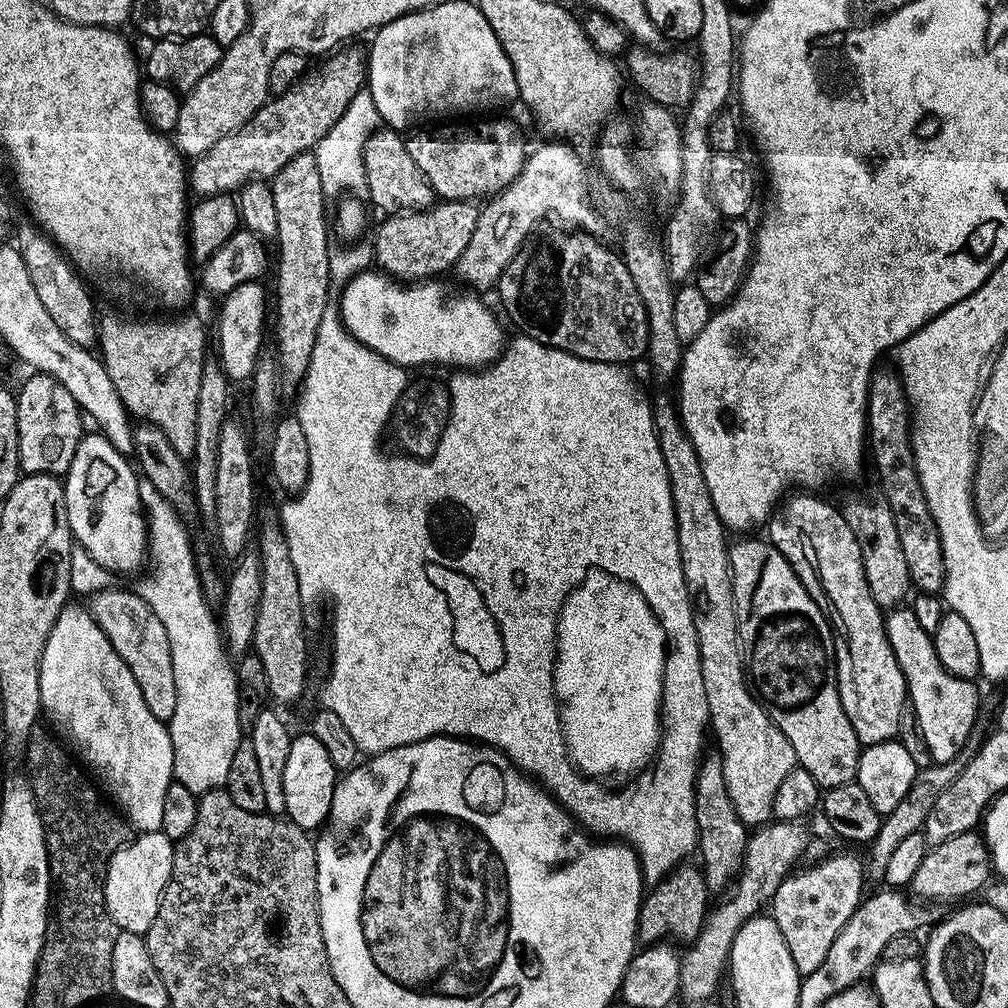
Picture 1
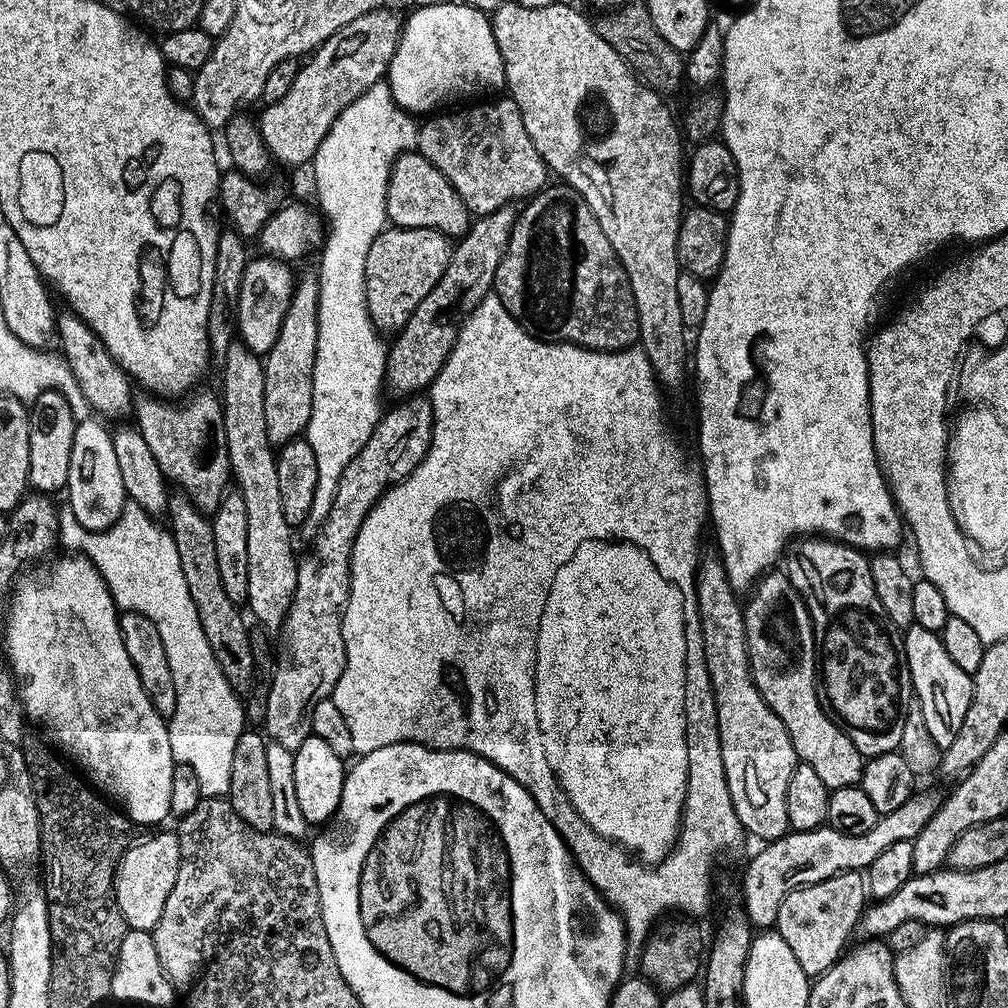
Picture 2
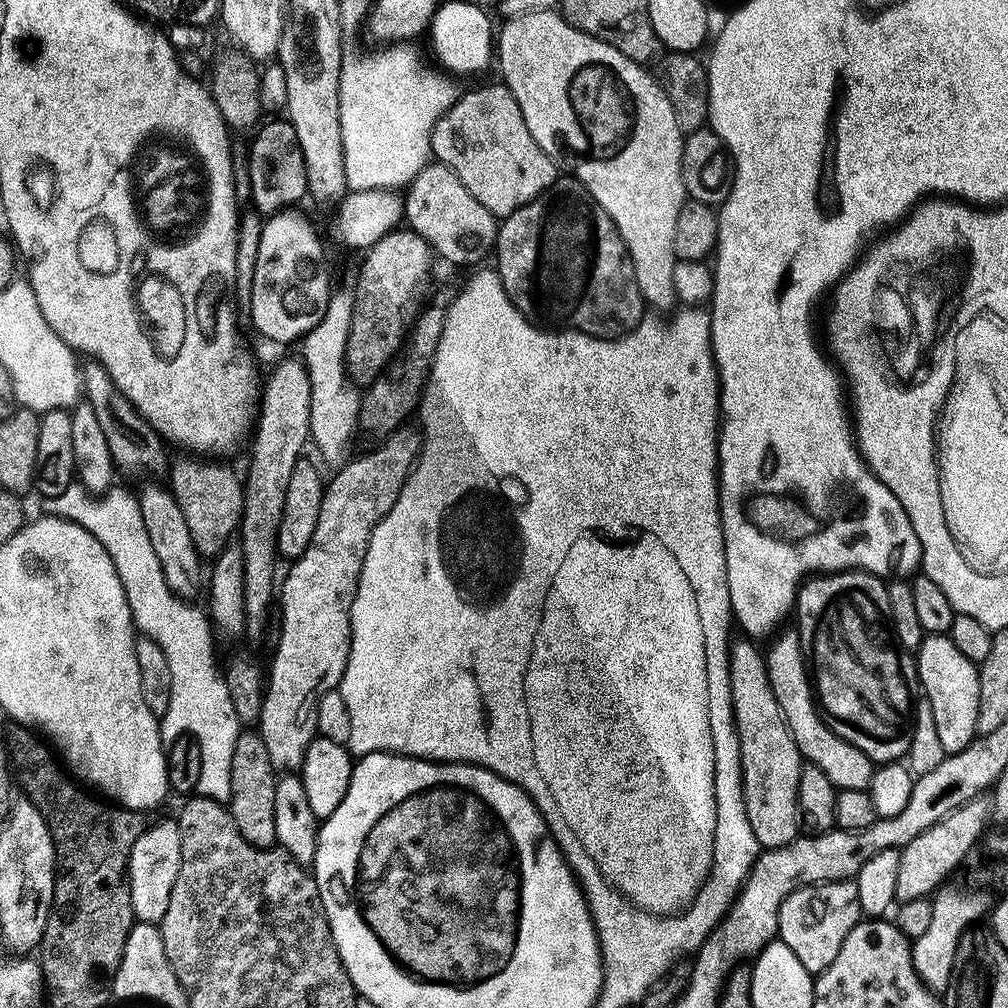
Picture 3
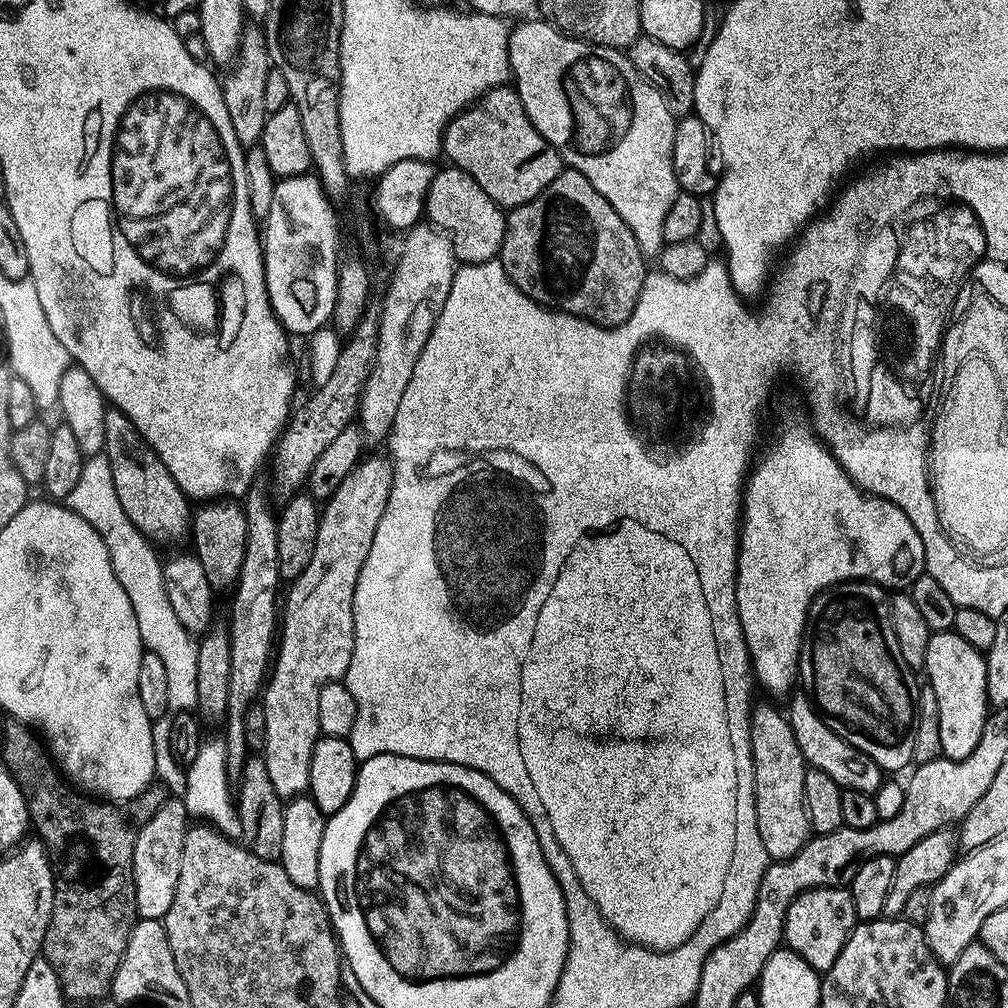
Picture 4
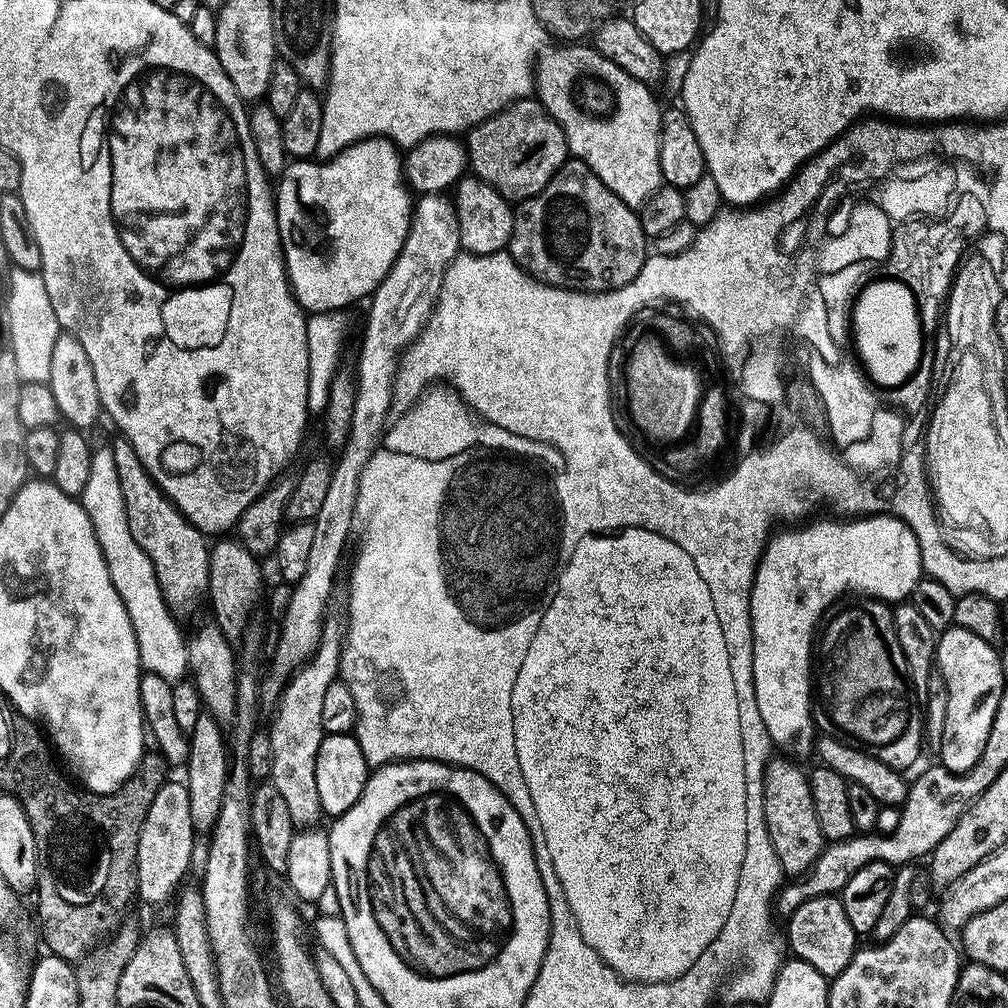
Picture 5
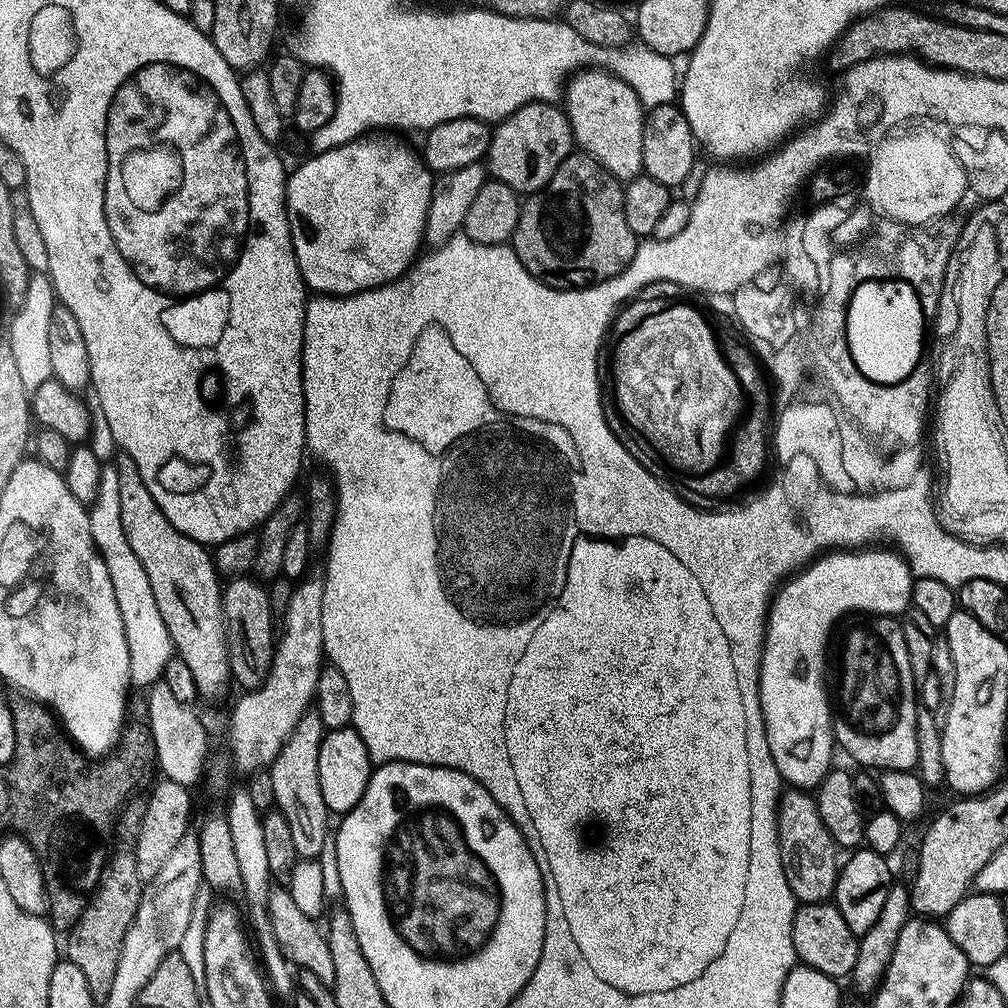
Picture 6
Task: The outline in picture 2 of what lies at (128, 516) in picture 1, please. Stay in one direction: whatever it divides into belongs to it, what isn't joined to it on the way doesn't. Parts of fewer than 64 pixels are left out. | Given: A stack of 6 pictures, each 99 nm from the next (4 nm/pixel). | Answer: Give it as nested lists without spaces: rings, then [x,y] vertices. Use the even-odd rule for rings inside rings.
[[[91,418],[77,423],[74,446],[70,446],[70,474],[66,497],[72,507],[72,520],[90,531],[111,529],[124,510],[126,497],[122,486],[122,473],[118,470],[118,457],[114,454],[112,432]]]

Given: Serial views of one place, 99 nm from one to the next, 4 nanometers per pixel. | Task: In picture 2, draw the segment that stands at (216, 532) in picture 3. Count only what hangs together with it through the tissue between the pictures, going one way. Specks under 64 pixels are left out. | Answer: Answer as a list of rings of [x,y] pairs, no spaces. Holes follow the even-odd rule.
[[[193,391],[179,402],[144,394],[134,404],[134,424],[139,428],[162,474],[201,510],[215,510],[230,484],[224,410],[212,392]]]

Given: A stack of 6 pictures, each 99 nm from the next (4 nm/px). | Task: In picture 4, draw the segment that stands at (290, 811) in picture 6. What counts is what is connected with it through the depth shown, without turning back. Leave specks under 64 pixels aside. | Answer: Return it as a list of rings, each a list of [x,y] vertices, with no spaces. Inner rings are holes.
[[[372,456],[361,459],[360,463],[353,468],[352,472],[344,481],[336,488],[336,493],[323,505],[320,512],[320,525],[318,526],[318,538],[314,546],[314,558],[310,558],[310,566],[306,566],[306,570],[302,570],[302,574],[298,574],[296,580],[291,581],[287,585],[288,597],[282,600],[282,635],[278,640],[278,651],[274,656],[274,667],[271,669],[270,675],[266,680],[266,687],[262,692],[262,705],[266,716],[266,732],[265,746],[262,751],[264,761],[266,762],[266,771],[270,774],[270,782],[274,782],[274,790],[278,790],[281,798],[291,798],[293,796],[302,796],[309,791],[308,783],[310,782],[310,758],[317,740],[320,739],[322,733],[318,726],[318,694],[321,688],[325,688],[328,684],[335,684],[343,681],[348,674],[350,666],[350,658],[354,650],[354,642],[356,641],[356,627],[354,626],[354,594],[356,593],[356,583],[360,577],[362,566],[366,562],[366,558],[372,549],[372,543],[376,537],[376,527],[380,525],[380,519],[385,510],[388,509],[388,499],[390,498],[390,490],[392,489],[392,466],[393,461],[380,456]]]

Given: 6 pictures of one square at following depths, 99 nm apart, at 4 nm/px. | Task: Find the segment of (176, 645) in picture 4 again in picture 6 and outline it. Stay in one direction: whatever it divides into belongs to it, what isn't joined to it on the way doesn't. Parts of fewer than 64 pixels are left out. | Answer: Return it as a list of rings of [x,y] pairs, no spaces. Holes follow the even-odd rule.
[[[114,466],[102,467],[102,478],[98,482],[98,498],[95,508],[88,512],[88,525],[92,540],[96,543],[96,551],[106,562],[106,570],[110,574],[110,582],[114,582],[114,598],[122,614],[122,626],[126,634],[126,646],[130,654],[130,681],[141,690],[147,690],[164,675],[166,662],[174,654],[172,639],[162,622],[162,614],[158,614],[158,606],[154,602],[154,590],[150,590],[150,578],[146,578],[146,570],[142,570],[142,562],[138,562],[134,550],[126,540],[126,530],[120,528],[122,512],[116,509],[118,504],[118,470]]]

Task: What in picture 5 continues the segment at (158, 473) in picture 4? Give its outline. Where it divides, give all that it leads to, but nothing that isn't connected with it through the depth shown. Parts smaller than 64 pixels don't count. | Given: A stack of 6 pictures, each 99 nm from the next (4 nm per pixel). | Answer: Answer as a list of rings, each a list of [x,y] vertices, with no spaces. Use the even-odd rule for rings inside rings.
[[[123,438],[110,444],[114,454],[114,466],[118,466],[118,482],[122,482],[122,502],[130,540],[141,547],[154,566],[158,586],[164,595],[164,603],[177,617],[183,618],[199,606],[208,591],[208,558],[210,544],[205,533],[200,532],[183,514],[164,497],[164,491],[150,478],[142,466],[134,446]]]

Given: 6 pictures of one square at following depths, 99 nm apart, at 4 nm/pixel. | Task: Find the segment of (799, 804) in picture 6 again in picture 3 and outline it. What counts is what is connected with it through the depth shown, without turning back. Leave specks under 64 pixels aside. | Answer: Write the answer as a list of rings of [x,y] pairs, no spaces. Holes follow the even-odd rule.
[[[748,638],[733,639],[728,649],[728,665],[730,666],[730,694],[732,695],[732,716],[736,720],[736,733],[738,734],[738,742],[740,743],[740,777],[744,779],[744,813],[750,822],[750,830],[754,830],[754,838],[758,841],[761,849],[777,848],[778,846],[786,846],[791,840],[796,839],[801,831],[800,823],[800,807],[796,805],[798,802],[798,778],[800,777],[800,769],[802,767],[802,757],[798,746],[794,746],[794,738],[790,734],[790,730],[786,726],[786,718],[782,714],[782,710],[778,706],[778,698],[774,698],[774,690],[770,690],[770,678],[766,670],[766,662],[764,661],[765,653],[755,648],[753,641]]]

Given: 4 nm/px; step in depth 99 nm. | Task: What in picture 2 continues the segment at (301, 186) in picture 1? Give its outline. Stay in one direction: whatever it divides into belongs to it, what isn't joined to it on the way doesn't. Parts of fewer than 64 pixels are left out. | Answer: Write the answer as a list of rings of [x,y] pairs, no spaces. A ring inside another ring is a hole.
[[[315,271],[308,272],[295,281],[290,306],[286,310],[286,318],[282,318],[282,330],[278,330],[278,338],[274,338],[274,346],[263,357],[264,385],[266,394],[266,434],[268,441],[279,446],[297,439],[307,429],[310,422],[310,410],[314,406],[314,358],[318,354],[318,298],[320,282]]]

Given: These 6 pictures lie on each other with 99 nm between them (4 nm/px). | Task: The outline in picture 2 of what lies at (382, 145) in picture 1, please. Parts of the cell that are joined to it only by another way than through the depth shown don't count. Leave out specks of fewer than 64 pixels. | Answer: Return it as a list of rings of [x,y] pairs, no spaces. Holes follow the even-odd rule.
[[[409,150],[401,152],[397,156],[396,161],[392,164],[392,173],[388,175],[388,189],[386,190],[386,210],[388,211],[388,219],[397,228],[433,228],[438,230],[444,236],[449,238],[460,238],[468,231],[470,225],[470,213],[466,205],[462,202],[462,198],[458,196],[458,190],[454,190],[454,186],[450,186],[450,182],[442,174],[440,168],[435,168],[430,162],[426,162],[426,158],[418,150]]]

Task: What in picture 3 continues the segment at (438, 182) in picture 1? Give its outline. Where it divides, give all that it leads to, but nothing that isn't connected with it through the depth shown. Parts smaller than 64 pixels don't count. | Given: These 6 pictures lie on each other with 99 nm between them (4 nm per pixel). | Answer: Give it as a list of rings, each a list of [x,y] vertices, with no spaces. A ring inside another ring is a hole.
[[[503,82],[484,84],[481,88],[472,88],[468,93],[457,95],[455,102],[441,114],[438,122],[432,127],[432,154],[439,163],[446,167],[490,210],[490,214],[503,218],[514,214],[534,198],[538,198],[558,179],[558,165],[534,142],[534,134],[526,130],[526,118]]]

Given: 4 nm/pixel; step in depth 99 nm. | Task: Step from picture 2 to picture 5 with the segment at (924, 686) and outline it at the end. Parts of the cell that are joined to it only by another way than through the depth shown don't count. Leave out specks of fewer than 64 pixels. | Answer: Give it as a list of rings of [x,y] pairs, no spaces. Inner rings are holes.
[[[950,627],[939,633],[936,641],[935,671],[946,678],[946,730],[942,730],[942,746],[938,753],[939,763],[952,772],[969,772],[982,758],[982,750],[986,746],[986,738],[990,738],[990,726],[994,722],[994,714],[998,710],[998,702],[1006,691],[1006,673],[1002,670],[999,651],[990,642],[982,642],[978,634],[972,634],[965,628]]]

